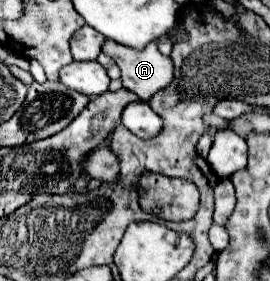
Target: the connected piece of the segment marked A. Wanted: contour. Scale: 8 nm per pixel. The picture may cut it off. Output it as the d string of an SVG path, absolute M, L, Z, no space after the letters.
M104 40L102 52L106 52L106 56L110 56L122 70L122 86L144 102L160 88L166 88L174 76L172 60L160 54L154 42L144 50L134 50L114 40Z

